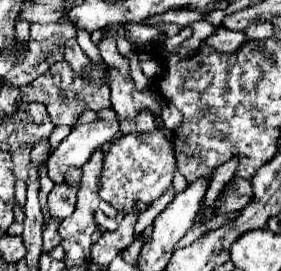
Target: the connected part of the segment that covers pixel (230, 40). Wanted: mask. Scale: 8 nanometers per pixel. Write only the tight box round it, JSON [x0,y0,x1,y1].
[206,28,246,52]

